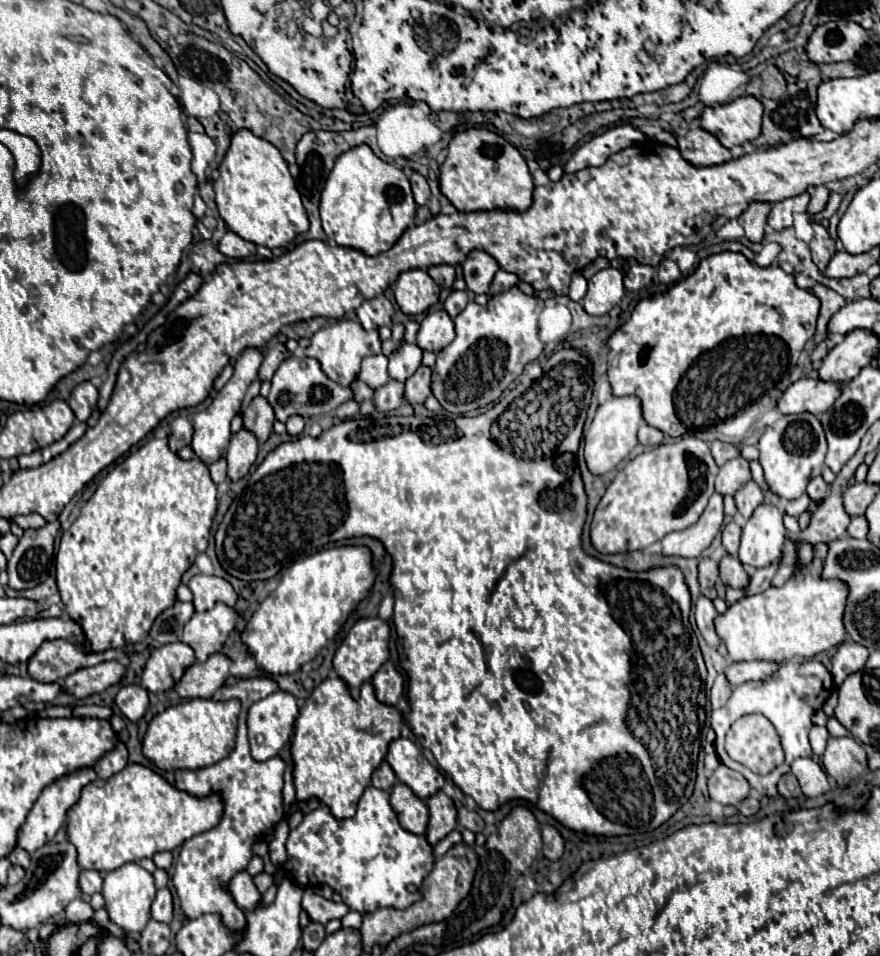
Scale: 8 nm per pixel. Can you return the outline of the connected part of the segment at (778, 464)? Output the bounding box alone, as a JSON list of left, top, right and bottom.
[757,413,827,499]

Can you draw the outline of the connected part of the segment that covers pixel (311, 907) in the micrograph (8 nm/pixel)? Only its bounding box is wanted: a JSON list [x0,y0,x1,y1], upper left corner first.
[303,889,349,925]

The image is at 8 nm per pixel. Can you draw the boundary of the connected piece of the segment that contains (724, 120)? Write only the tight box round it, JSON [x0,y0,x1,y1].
[701,95,763,149]

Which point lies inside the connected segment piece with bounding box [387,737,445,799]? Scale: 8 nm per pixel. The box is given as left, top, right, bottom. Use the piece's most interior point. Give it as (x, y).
(412, 767)

